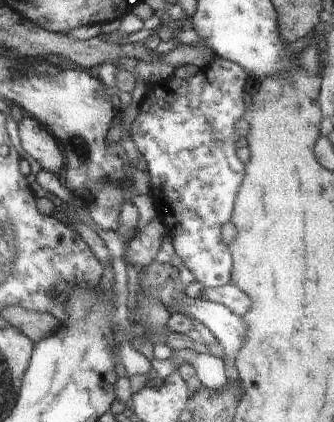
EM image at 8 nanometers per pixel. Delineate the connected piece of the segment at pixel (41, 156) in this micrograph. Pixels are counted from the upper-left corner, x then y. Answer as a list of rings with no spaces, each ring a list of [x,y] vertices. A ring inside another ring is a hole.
[[[25,115],[18,126],[23,150],[41,165],[42,170],[62,178],[66,157],[61,154],[55,138],[29,115]]]

